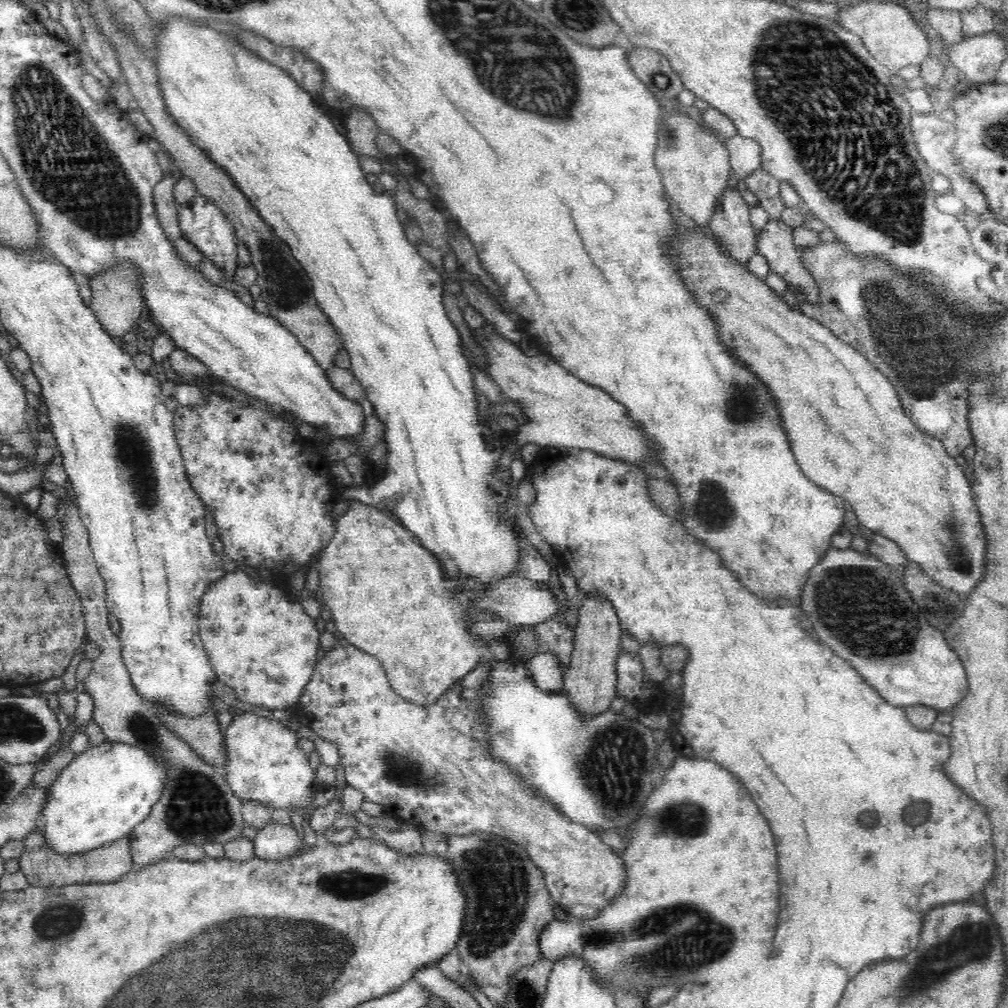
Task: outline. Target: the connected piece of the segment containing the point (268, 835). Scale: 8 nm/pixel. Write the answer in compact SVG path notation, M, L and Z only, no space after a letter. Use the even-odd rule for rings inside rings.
M270 823L266 829L257 832L255 856L268 863L285 861L300 854L302 841L293 827Z

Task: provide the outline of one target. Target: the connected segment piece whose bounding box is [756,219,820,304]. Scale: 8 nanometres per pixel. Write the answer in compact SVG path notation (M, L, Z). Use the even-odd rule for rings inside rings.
M780 219L768 220L768 224L756 232L756 240L757 253L766 257L771 272L776 272L776 274L782 276L787 282L788 288L794 288L794 286L801 288L805 292L805 299L808 302L818 304L820 297L818 294L819 290L816 287L816 281L812 279L812 275L802 265L797 246L793 243L792 225L784 223Z

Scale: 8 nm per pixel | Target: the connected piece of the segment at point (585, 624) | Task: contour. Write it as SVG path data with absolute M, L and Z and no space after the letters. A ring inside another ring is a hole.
M590 595L581 603L570 664L563 673L563 687L577 710L585 714L600 714L610 708L618 692L616 663L617 656L622 653L620 621L612 603L600 595Z

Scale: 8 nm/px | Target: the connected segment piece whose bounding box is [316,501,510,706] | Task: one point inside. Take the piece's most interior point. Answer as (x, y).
(413, 624)

